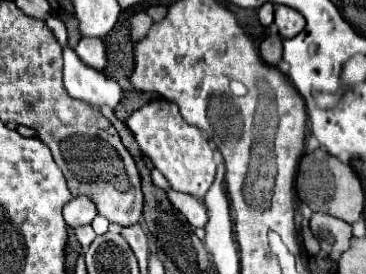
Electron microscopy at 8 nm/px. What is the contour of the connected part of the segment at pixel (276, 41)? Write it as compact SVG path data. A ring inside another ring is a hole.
M278 34L268 36L262 44L260 44L260 56L270 64L276 66L282 60L282 38Z

